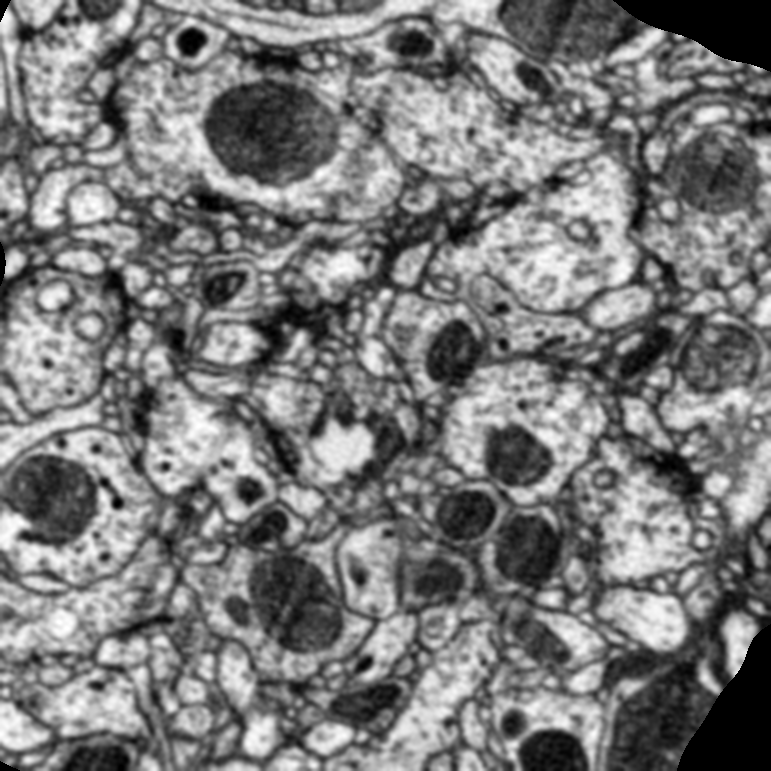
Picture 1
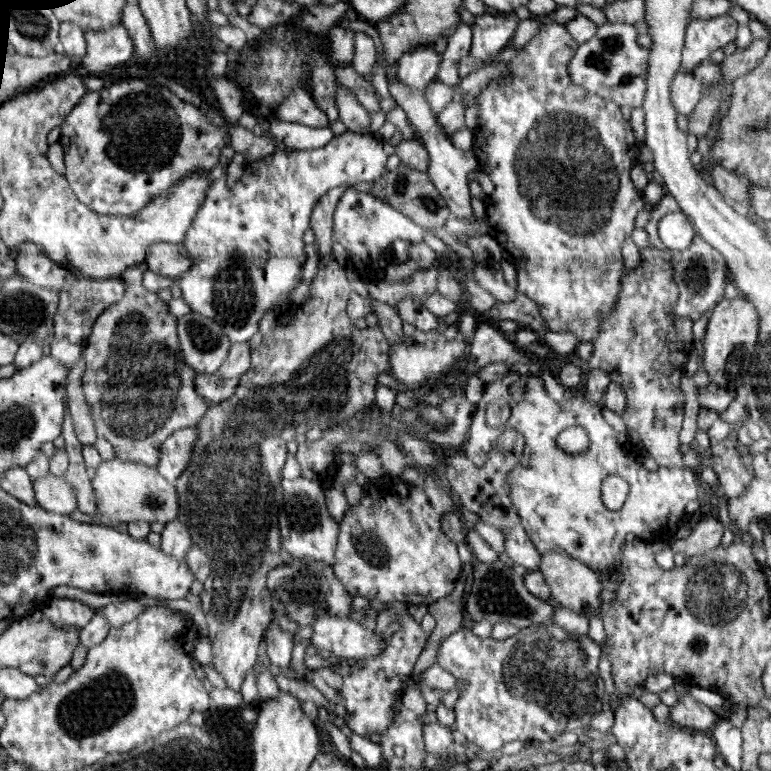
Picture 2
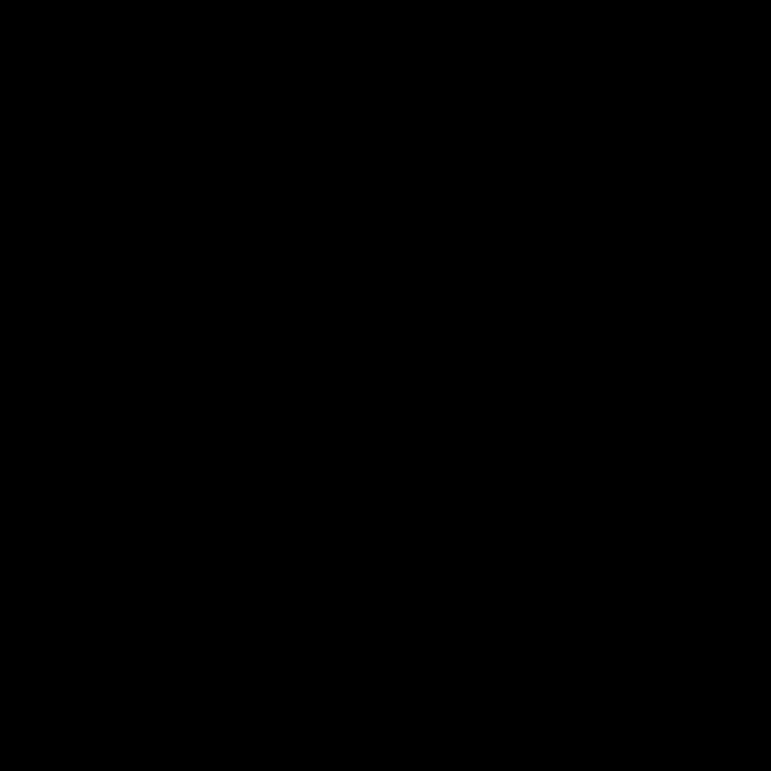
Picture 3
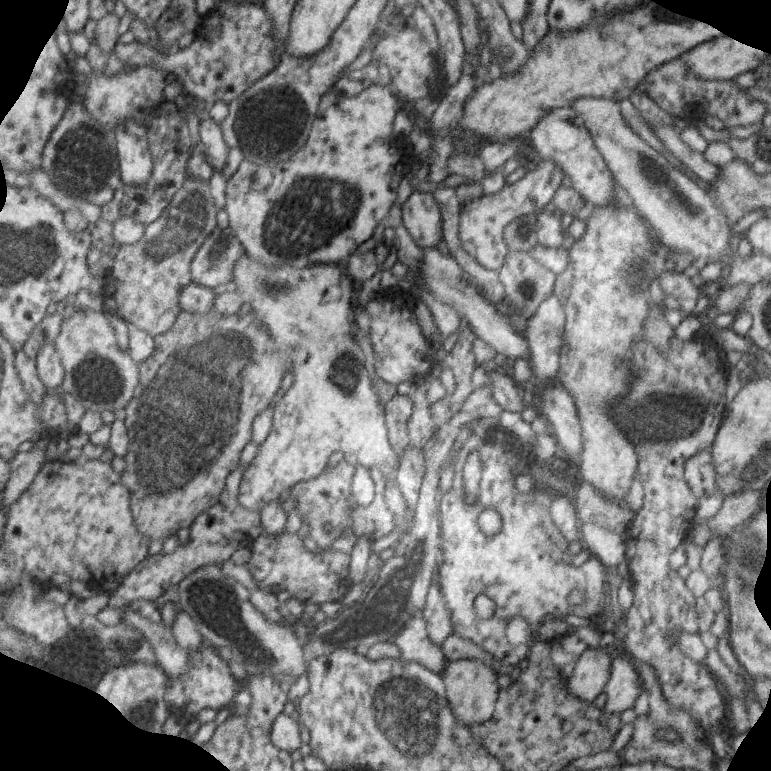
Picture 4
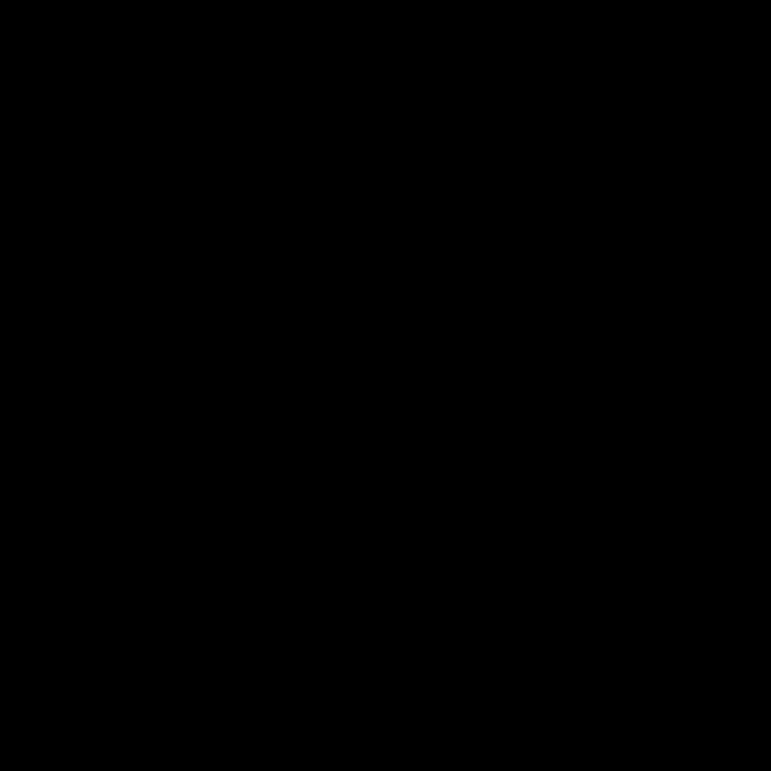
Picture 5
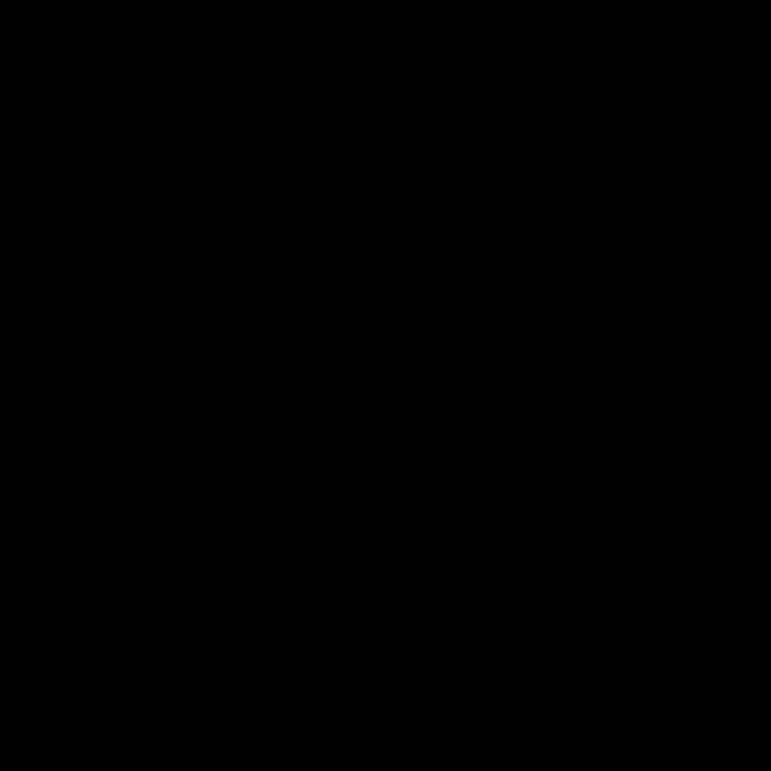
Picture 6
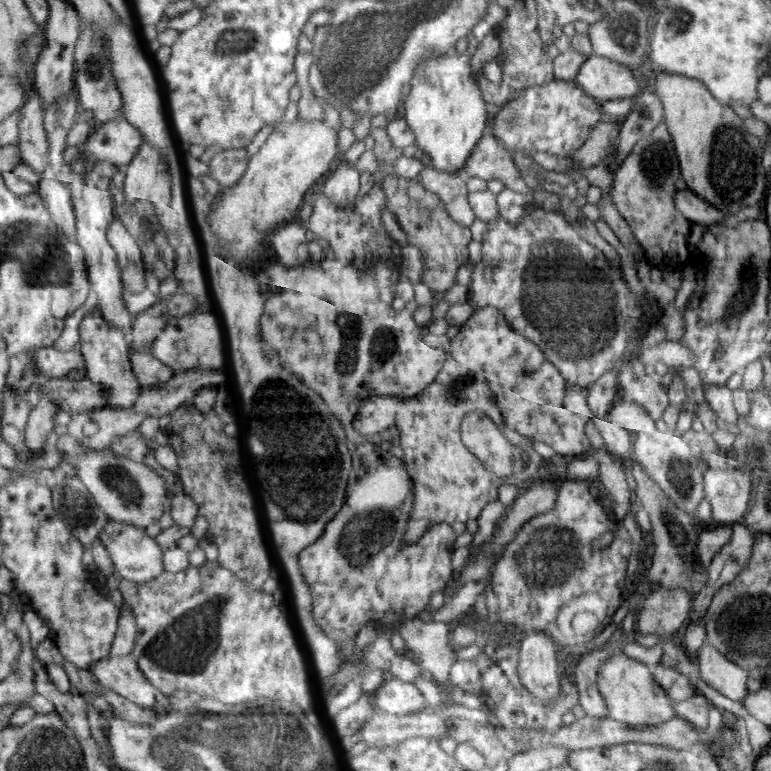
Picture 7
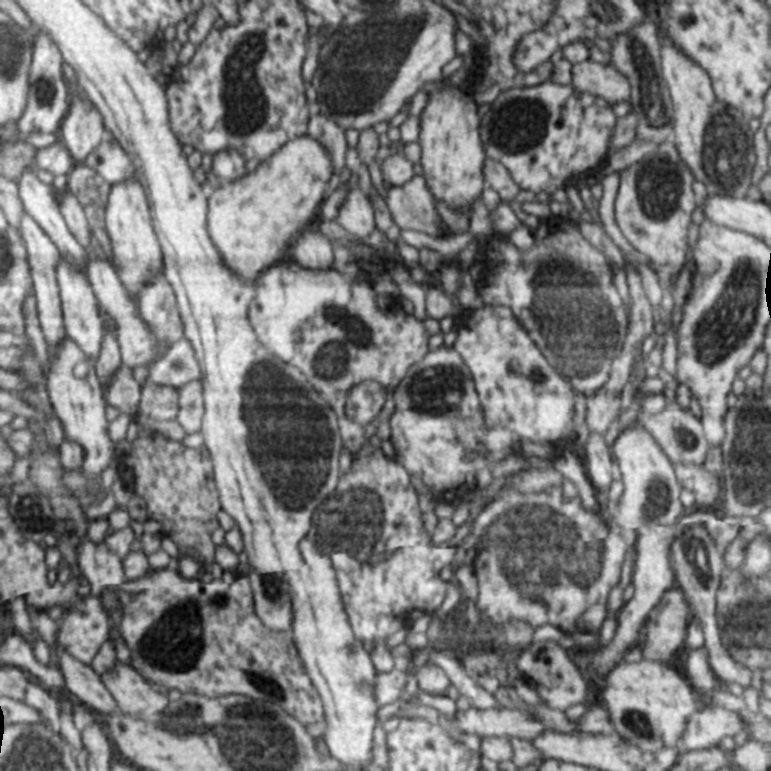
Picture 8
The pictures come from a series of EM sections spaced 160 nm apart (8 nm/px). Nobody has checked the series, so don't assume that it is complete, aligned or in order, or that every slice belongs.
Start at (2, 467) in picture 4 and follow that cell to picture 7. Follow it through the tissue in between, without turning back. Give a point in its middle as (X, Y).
(120, 674)

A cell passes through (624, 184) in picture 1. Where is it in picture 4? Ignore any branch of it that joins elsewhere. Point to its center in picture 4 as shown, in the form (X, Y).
(519, 570)

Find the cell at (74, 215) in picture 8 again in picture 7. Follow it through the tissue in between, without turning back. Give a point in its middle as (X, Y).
(131, 261)

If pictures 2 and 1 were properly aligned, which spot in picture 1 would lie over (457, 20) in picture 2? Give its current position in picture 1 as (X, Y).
(85, 166)

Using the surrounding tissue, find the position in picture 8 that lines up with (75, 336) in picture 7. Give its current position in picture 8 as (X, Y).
(40, 334)

